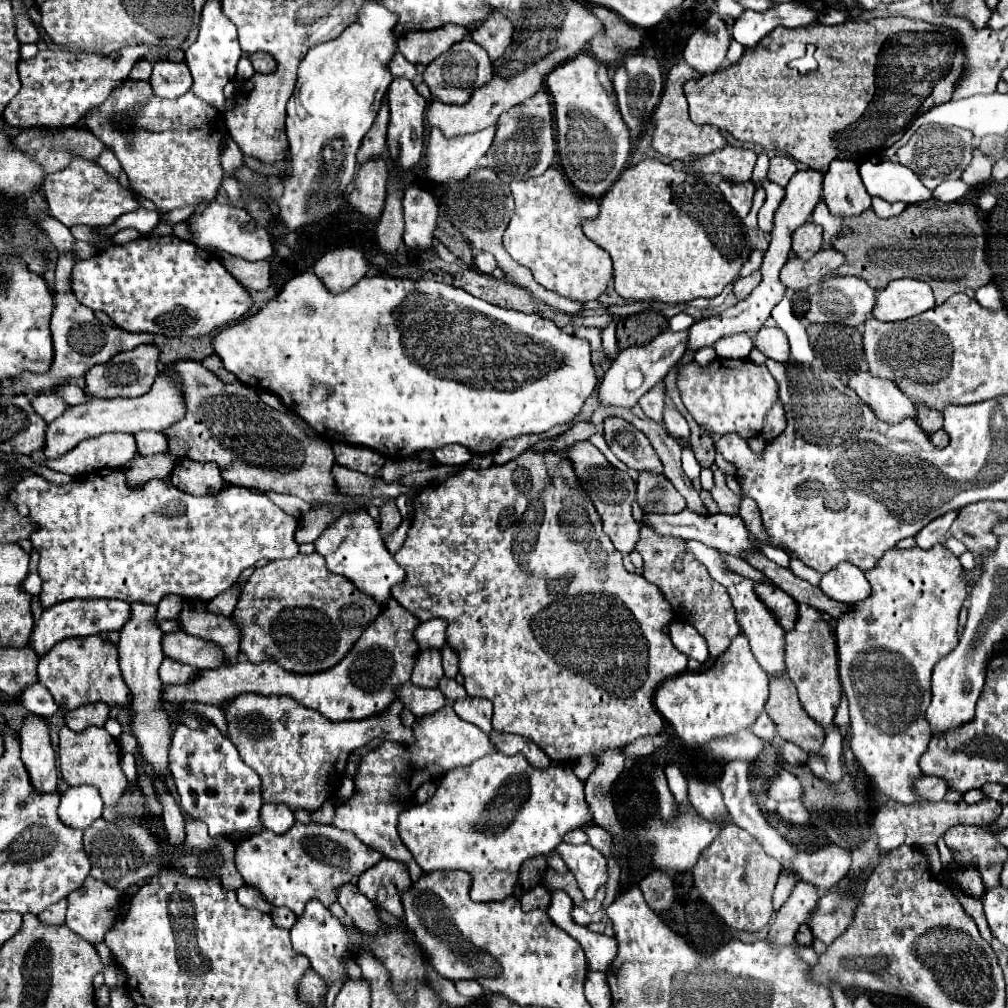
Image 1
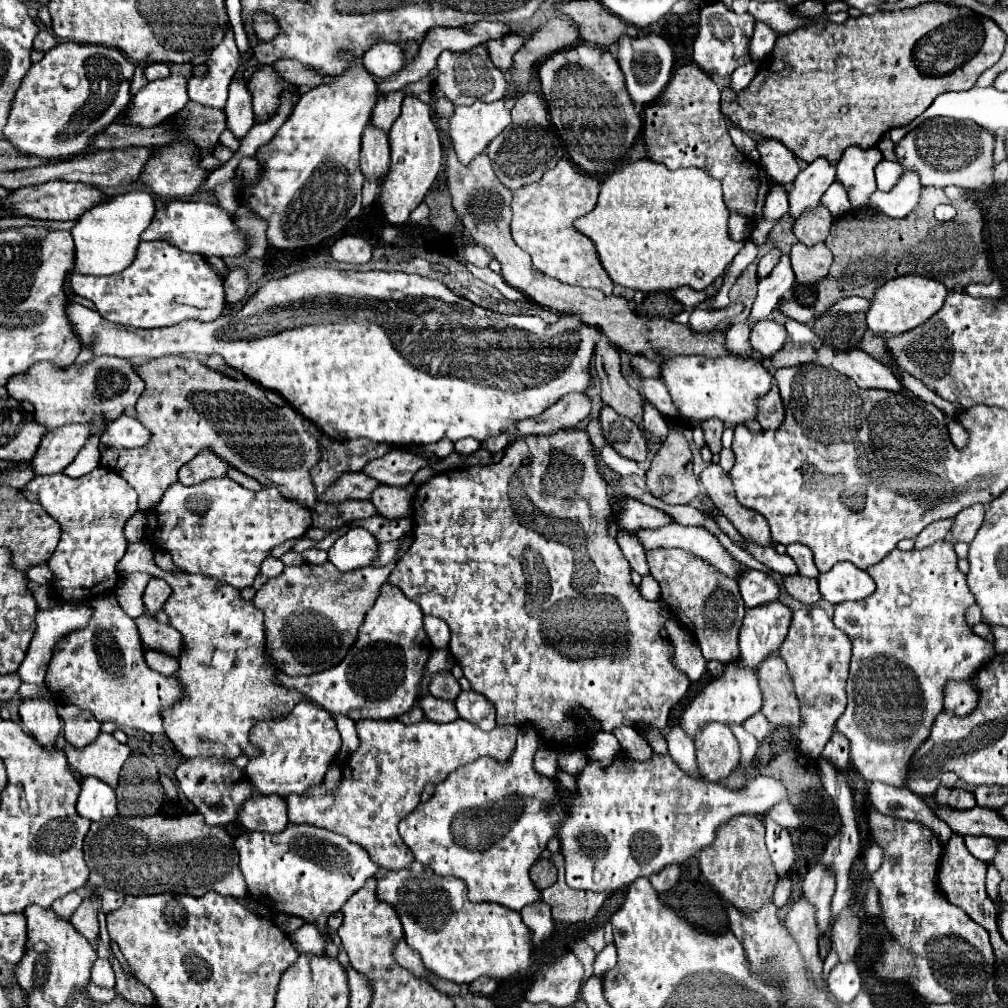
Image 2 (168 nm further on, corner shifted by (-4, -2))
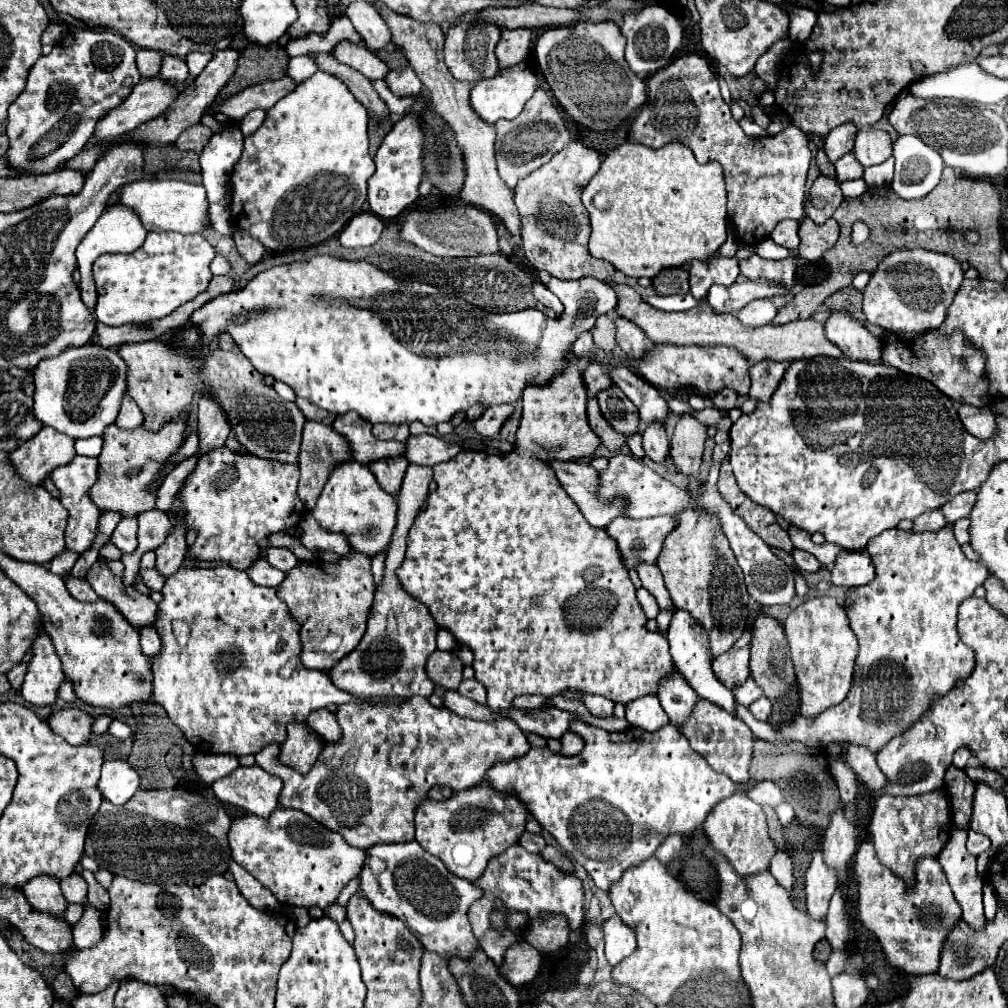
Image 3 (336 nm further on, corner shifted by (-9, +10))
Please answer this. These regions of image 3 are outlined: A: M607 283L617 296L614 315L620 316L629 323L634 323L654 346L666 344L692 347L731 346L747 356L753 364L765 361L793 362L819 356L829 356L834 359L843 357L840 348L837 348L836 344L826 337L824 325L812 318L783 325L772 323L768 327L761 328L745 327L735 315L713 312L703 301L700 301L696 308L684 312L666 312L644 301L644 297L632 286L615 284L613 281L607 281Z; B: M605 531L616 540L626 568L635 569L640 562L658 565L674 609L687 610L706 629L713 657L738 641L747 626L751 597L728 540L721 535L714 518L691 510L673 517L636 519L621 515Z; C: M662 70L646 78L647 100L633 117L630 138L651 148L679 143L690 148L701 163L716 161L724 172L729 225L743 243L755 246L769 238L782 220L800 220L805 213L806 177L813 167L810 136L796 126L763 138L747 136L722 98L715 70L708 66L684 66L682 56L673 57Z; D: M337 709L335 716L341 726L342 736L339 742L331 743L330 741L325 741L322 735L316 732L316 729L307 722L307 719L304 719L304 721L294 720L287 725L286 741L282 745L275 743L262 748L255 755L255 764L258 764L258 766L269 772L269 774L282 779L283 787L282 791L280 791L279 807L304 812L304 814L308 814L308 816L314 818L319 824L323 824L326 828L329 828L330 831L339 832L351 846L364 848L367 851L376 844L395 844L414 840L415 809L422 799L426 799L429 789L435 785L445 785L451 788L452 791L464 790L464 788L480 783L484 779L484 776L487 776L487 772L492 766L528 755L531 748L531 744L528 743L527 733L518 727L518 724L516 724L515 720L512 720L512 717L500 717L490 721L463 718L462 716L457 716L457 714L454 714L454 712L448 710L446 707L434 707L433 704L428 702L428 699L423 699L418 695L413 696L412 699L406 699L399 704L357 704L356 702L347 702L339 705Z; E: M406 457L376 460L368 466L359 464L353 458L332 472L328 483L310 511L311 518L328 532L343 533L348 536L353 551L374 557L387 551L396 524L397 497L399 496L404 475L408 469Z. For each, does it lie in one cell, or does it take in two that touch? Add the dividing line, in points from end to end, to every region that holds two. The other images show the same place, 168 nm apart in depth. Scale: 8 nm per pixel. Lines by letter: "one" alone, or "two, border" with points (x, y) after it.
A: one
B: two, border (673, 517), (676, 526), (665, 538), (655, 563)
C: one
D: two, border (325, 741), (318, 758), (306, 774), (300, 774), (285, 766), (276, 757), (280, 744)
E: two, border (368, 466), (377, 483), (385, 491), (396, 497)

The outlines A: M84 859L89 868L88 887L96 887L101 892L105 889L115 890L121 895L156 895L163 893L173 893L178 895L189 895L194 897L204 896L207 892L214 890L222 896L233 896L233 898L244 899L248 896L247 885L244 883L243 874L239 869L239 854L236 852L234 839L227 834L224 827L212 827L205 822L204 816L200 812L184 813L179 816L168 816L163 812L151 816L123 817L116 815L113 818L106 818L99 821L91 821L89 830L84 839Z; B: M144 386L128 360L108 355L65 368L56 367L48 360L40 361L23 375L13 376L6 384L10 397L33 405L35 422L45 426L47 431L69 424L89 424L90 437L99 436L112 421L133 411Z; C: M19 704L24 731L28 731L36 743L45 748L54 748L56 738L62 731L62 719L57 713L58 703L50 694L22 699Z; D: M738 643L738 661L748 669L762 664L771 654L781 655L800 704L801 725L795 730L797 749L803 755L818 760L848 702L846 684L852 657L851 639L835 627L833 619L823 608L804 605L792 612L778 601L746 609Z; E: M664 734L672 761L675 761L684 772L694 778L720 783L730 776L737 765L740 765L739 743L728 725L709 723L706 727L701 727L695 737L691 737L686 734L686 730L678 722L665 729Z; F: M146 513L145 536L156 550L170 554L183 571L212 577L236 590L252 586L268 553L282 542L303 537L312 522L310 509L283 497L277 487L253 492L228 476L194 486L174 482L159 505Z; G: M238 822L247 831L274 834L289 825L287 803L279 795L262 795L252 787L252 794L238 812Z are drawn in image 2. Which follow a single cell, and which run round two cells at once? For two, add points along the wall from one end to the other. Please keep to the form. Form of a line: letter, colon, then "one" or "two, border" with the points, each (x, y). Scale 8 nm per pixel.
A: one
B: one
C: one
D: two, border (792, 612), (788, 629), (782, 643), (778, 647), (778, 652)
E: two, border (694, 737), (695, 761), (700, 777)
F: one
G: one

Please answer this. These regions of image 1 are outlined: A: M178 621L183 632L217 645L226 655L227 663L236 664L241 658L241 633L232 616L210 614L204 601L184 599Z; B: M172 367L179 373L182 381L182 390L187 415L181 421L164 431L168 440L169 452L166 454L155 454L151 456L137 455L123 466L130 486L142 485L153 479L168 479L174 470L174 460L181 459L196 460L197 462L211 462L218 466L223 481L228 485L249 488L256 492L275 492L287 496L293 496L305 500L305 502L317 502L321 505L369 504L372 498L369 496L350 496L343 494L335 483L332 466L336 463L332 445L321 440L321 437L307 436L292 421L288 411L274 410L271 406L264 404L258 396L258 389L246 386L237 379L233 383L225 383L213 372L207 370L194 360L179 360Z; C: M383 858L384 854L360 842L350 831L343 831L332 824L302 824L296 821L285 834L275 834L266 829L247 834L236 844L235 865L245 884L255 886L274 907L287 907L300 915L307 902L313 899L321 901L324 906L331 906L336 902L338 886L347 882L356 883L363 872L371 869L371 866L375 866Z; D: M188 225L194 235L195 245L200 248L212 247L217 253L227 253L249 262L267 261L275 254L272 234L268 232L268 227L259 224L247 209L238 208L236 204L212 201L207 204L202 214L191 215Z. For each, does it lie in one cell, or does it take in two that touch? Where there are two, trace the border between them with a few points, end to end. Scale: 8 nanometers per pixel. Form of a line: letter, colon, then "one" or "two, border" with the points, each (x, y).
A: one
B: one
C: one
D: one

